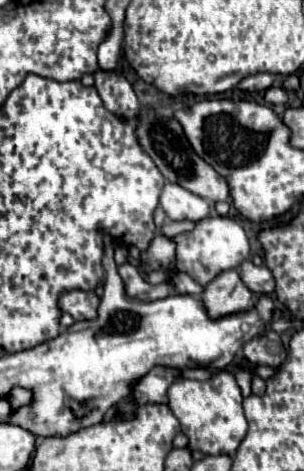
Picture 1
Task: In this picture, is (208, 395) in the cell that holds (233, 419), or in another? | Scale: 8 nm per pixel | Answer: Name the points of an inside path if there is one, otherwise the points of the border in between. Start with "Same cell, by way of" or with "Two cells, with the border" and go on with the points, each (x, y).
Same cell, by way of (233, 418)

